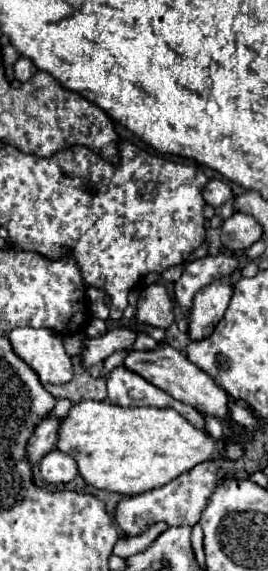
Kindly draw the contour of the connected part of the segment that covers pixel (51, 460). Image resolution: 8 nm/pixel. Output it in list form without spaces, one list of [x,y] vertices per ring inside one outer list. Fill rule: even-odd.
[[[59,449],[49,451],[49,453],[41,459],[39,465],[41,465],[41,475],[43,475],[43,479],[49,481],[49,483],[55,483],[55,485],[59,485],[59,483],[69,483],[69,481],[75,479],[75,475],[79,473],[79,471],[77,471],[77,461],[75,461],[71,455],[59,451]]]

